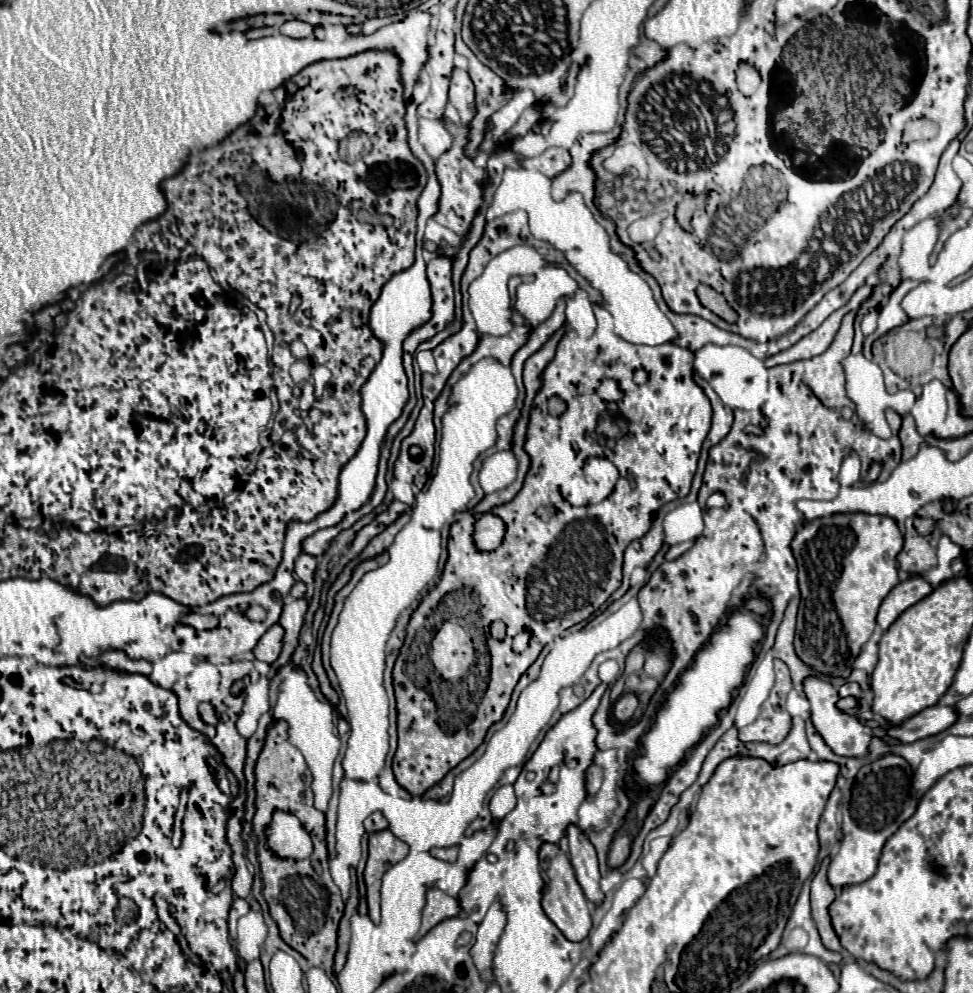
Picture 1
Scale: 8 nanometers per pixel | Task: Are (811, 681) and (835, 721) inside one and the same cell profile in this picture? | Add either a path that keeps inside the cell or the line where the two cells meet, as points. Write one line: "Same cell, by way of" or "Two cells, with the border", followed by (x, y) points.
Same cell, by way of (823, 714)

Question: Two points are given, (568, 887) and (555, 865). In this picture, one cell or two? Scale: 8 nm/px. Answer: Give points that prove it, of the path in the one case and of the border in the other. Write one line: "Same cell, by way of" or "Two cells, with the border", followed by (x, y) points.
Same cell, by way of (569, 882)

